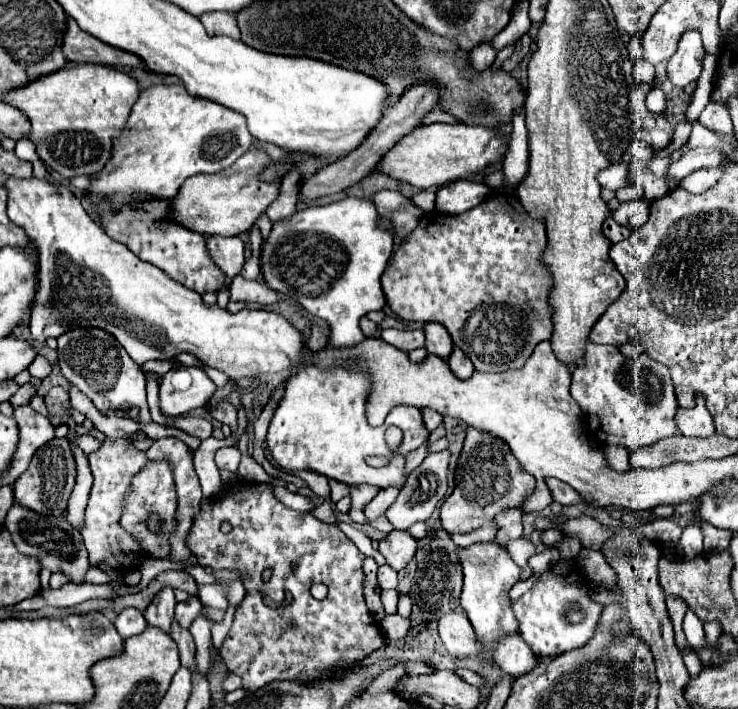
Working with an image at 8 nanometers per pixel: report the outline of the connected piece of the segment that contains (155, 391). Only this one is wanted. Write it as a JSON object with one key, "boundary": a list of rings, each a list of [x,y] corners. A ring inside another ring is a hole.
{"boundary":[[[145,372],[147,402],[152,420],[162,426],[172,427],[170,422],[163,417],[159,409],[159,384],[160,377],[153,372]]]}

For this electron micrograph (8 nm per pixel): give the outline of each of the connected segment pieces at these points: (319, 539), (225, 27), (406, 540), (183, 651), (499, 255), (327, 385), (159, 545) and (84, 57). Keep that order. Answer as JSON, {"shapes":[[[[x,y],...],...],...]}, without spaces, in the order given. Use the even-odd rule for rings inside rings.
{"shapes":[[[[238,478],[226,486],[222,496],[202,498],[198,518],[194,518],[186,544],[200,566],[210,566],[212,570],[234,570],[240,574],[246,588],[246,598],[236,608],[234,622],[220,648],[220,656],[228,672],[242,678],[242,686],[248,692],[254,692],[274,680],[294,680],[310,686],[324,676],[332,676],[336,670],[346,670],[362,662],[370,652],[386,644],[386,636],[378,620],[370,614],[362,594],[364,554],[338,526],[324,524],[310,512],[296,512],[284,506],[274,496],[272,486]],[[224,520],[232,524],[232,530],[226,536],[220,532],[220,524]],[[318,582],[328,586],[328,596],[324,600],[314,600],[310,594],[310,586]],[[264,596],[270,596],[276,602],[276,608],[266,606]],[[290,620],[296,622],[294,628],[288,624]]],[[[208,12],[208,14],[200,16],[200,22],[204,24],[204,28],[210,36],[224,34],[224,36],[230,36],[234,40],[240,40],[238,24],[230,12]]],[[[394,530],[386,540],[380,542],[380,554],[386,558],[386,564],[394,570],[402,570],[416,552],[416,540],[406,532]]],[[[172,622],[172,634],[170,636],[178,644],[182,666],[192,666],[194,664],[194,638],[192,638],[192,634],[188,630],[180,628],[178,622]]],[[[486,200],[480,206],[476,206],[468,212],[462,212],[458,216],[450,216],[450,214],[446,216],[438,210],[426,212],[426,214],[422,214],[418,226],[412,230],[410,238],[406,238],[406,242],[400,244],[398,252],[394,254],[390,266],[386,268],[386,272],[382,276],[382,290],[384,290],[384,296],[386,296],[386,304],[402,320],[420,320],[420,322],[440,322],[440,324],[444,324],[446,330],[450,332],[454,344],[460,346],[470,356],[476,370],[506,372],[506,370],[512,370],[512,368],[522,368],[526,364],[526,360],[530,358],[532,350],[536,348],[536,344],[542,342],[542,340],[550,340],[552,328],[554,328],[552,318],[550,318],[552,308],[546,300],[550,290],[552,290],[552,278],[550,278],[550,272],[546,270],[546,266],[540,264],[540,256],[542,256],[544,248],[546,248],[546,228],[542,226],[542,220],[532,220],[530,214],[522,208],[520,202],[510,206],[504,200]]],[[[334,368],[334,370],[302,370],[298,374],[292,374],[286,382],[284,394],[274,410],[274,416],[270,420],[268,426],[268,438],[266,438],[266,446],[272,454],[272,458],[276,460],[278,466],[288,468],[288,470],[312,470],[318,472],[326,478],[344,482],[348,486],[356,486],[356,484],[372,484],[378,488],[388,488],[388,486],[398,486],[402,488],[406,478],[404,478],[404,454],[420,448],[430,432],[426,430],[424,422],[422,422],[422,414],[416,408],[410,406],[398,406],[394,408],[384,426],[382,428],[372,428],[366,420],[364,408],[366,408],[366,400],[368,400],[368,390],[370,390],[370,378],[364,372],[358,370],[344,370],[344,368]],[[388,426],[398,426],[404,432],[404,438],[396,450],[396,454],[392,456],[392,450],[388,448],[386,440],[384,440],[384,432]],[[366,456],[392,456],[390,464],[384,468],[372,468],[364,462]]],[[[148,462],[148,466],[140,474],[134,476],[132,492],[126,496],[126,508],[120,520],[124,530],[128,530],[140,540],[148,556],[166,558],[170,554],[168,536],[172,534],[174,524],[176,524],[174,512],[176,512],[176,492],[174,492],[174,476],[172,476],[170,464],[168,462]],[[150,514],[162,514],[162,534],[150,534],[150,530],[146,530],[146,518],[150,518]]],[[[68,18],[62,50],[70,62],[78,64],[104,64],[104,66],[144,66],[142,60],[130,52],[100,42],[88,32],[80,30],[72,18]]]]}

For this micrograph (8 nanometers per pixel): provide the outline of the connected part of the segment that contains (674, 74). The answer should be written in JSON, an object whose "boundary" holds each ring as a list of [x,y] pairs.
{"boundary":[[[695,28],[687,29],[686,34],[682,34],[682,38],[678,42],[676,54],[668,62],[670,82],[678,88],[684,88],[690,82],[698,80],[698,76],[702,72],[704,54],[706,54],[706,50],[702,46],[702,38],[700,38],[698,30]]]}

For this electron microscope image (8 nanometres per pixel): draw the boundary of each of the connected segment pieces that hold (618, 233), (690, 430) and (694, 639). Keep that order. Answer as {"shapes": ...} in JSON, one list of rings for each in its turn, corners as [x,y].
{"shapes":[[[[612,216],[604,222],[604,234],[610,238],[610,242],[620,242],[624,238],[630,236],[630,228],[628,226],[620,226]]],[[[696,404],[696,406],[690,408],[690,410],[678,408],[676,422],[678,422],[678,428],[680,428],[680,432],[682,432],[684,436],[708,438],[708,436],[716,434],[714,422],[712,422],[710,412],[706,410],[704,404]]],[[[688,610],[686,616],[684,616],[684,634],[686,634],[686,640],[688,644],[700,648],[704,646],[704,630],[702,630],[702,620],[694,614],[694,610]]]]}

